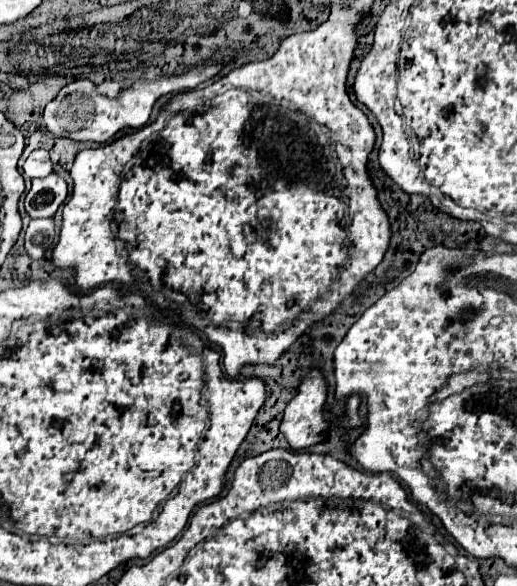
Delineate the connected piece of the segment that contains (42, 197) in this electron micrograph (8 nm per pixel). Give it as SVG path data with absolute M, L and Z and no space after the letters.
M51 173L43 179L33 179L25 195L25 211L31 217L53 217L59 205L67 199L67 183Z

